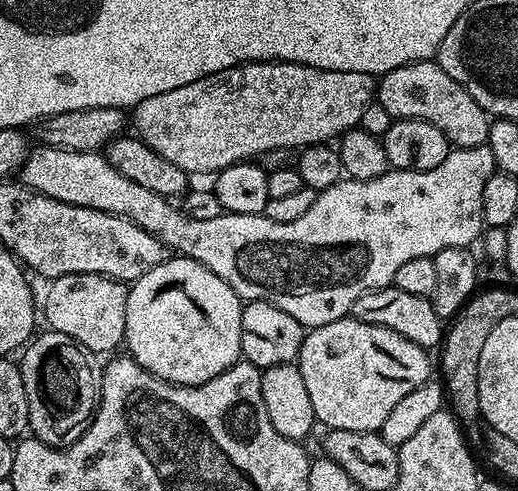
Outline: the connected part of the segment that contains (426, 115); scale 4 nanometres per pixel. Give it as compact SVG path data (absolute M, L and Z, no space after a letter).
M418 61L388 68L376 84L375 99L387 109L387 113L391 113L393 120L418 119L435 125L454 148L483 147L489 142L491 116L463 85L459 85L459 81L447 77L436 61Z

